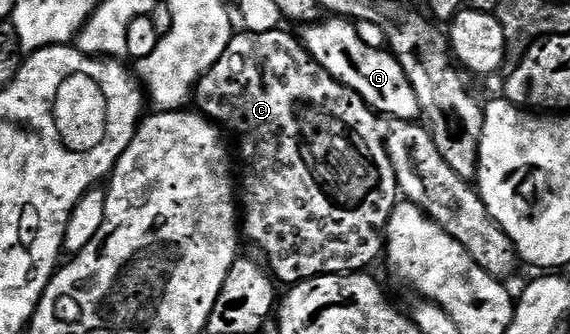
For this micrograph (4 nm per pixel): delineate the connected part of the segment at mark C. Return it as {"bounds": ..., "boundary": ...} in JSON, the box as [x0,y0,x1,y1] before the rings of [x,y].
{"bounds":[193,27,401,287],"boundary":[[[280,27],[264,33],[249,33],[239,31],[234,34],[232,41],[225,48],[225,53],[213,63],[213,67],[198,81],[193,92],[193,105],[208,121],[215,122],[228,134],[239,136],[239,157],[243,160],[243,187],[241,183],[241,229],[247,237],[263,252],[262,260],[272,278],[284,286],[290,287],[308,281],[314,277],[322,277],[324,273],[357,273],[366,270],[375,260],[380,260],[385,249],[387,224],[393,215],[396,205],[401,200],[397,175],[393,171],[393,163],[387,154],[387,143],[384,130],[379,130],[380,118],[376,110],[361,99],[349,87],[345,87],[321,63],[317,63],[309,55],[298,36],[286,33],[286,28]]]}

